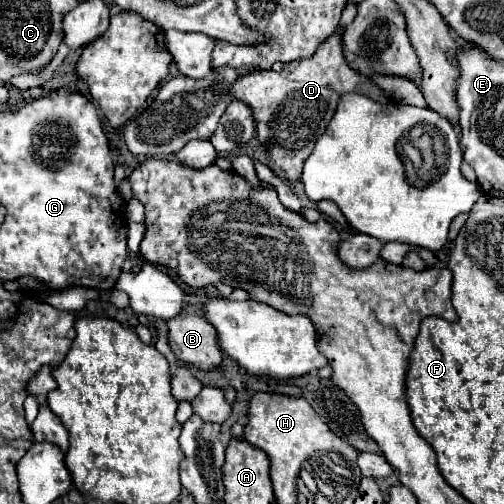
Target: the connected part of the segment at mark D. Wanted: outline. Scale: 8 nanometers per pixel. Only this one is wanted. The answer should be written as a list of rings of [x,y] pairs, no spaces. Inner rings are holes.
[[[341,28],[325,40],[327,42],[321,44],[311,58],[283,64],[281,72],[249,72],[237,78],[231,86],[231,96],[251,108],[259,142],[267,148],[271,162],[283,170],[291,186],[299,182],[303,162],[309,158],[317,138],[327,128],[337,110],[337,102],[345,92],[357,92],[383,104],[391,100],[375,82],[369,82],[369,78],[363,78],[347,66],[341,54]]]

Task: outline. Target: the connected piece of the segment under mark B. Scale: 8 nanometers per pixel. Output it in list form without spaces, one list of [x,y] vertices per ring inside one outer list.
[[[185,310],[177,318],[169,322],[169,346],[177,360],[181,360],[187,368],[197,368],[201,372],[215,370],[223,354],[217,346],[215,328],[205,322],[205,318],[197,310]]]

